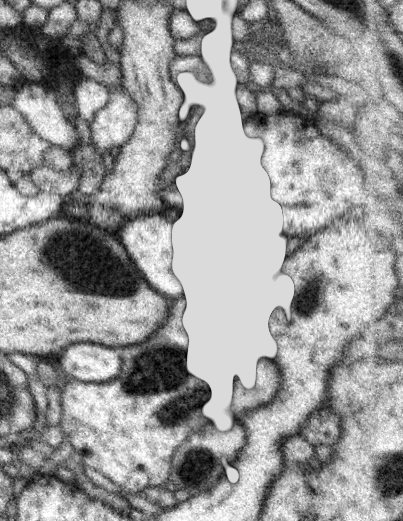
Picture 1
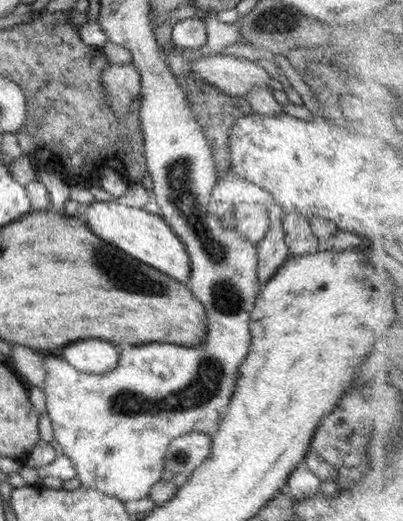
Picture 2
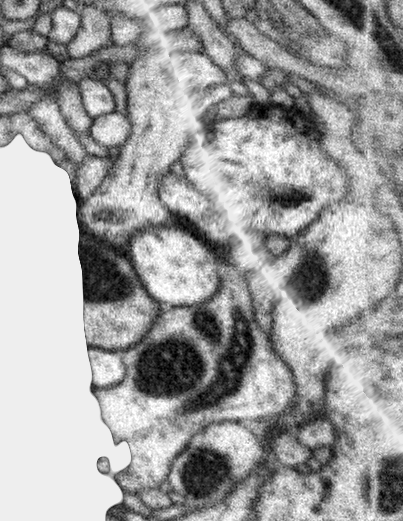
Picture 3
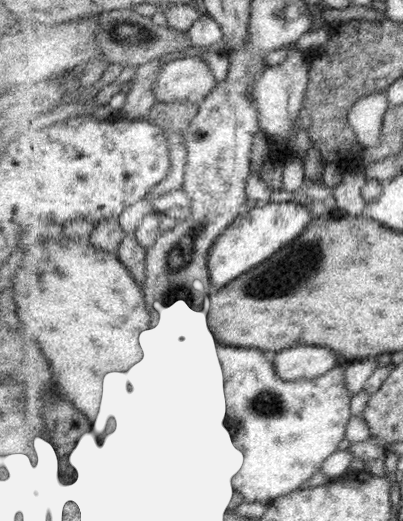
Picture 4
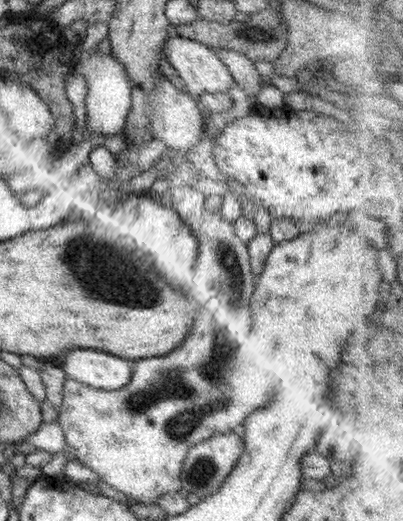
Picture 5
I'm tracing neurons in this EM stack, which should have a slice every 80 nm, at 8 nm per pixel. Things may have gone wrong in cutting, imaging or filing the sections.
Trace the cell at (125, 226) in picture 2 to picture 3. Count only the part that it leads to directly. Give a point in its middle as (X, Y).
(175, 268)

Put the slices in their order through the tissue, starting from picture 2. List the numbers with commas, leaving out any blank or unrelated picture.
2, 4, 5, 1, 3

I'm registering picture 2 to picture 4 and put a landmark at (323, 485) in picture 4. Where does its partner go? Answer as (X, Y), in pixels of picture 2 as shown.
(76, 491)

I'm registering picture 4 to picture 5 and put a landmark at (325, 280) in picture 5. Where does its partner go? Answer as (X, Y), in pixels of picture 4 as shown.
(67, 287)

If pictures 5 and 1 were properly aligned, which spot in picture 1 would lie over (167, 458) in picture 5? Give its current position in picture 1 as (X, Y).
(158, 453)

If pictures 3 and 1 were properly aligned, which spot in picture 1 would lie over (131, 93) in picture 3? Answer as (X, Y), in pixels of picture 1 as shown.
(127, 87)

